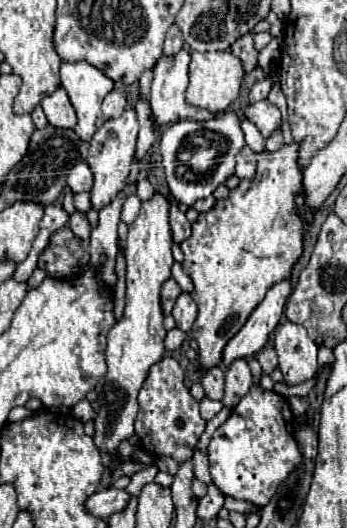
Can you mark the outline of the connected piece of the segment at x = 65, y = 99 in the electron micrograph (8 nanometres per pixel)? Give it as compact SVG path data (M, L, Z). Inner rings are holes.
M57 88L53 94L43 96L41 108L43 108L43 112L45 112L51 126L73 128L75 122L77 122L75 110L73 110L73 106L69 102L69 96L63 88Z

